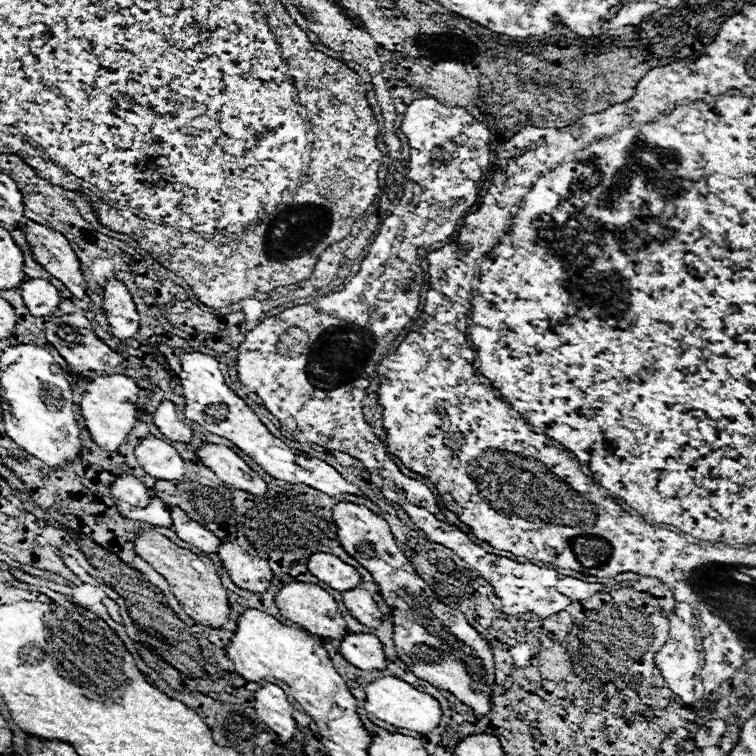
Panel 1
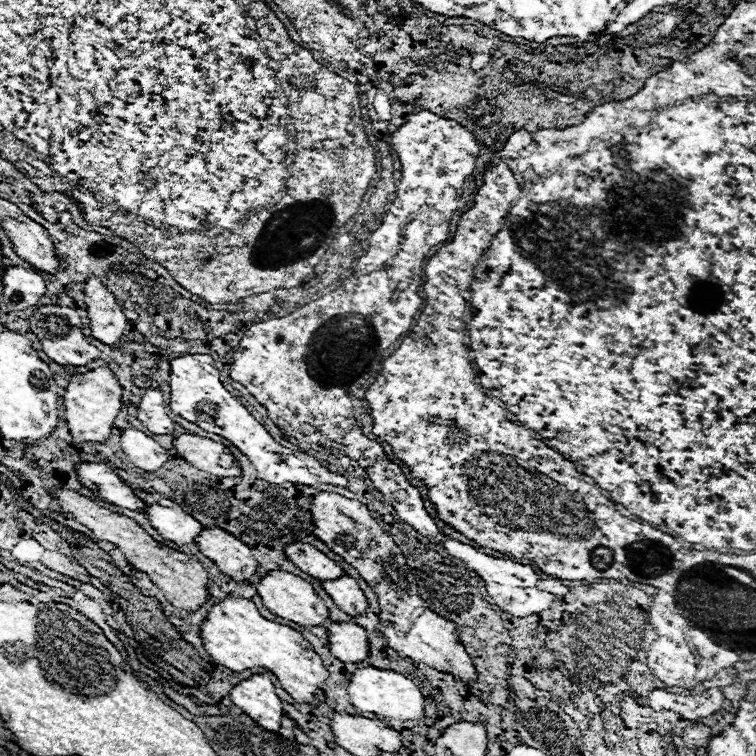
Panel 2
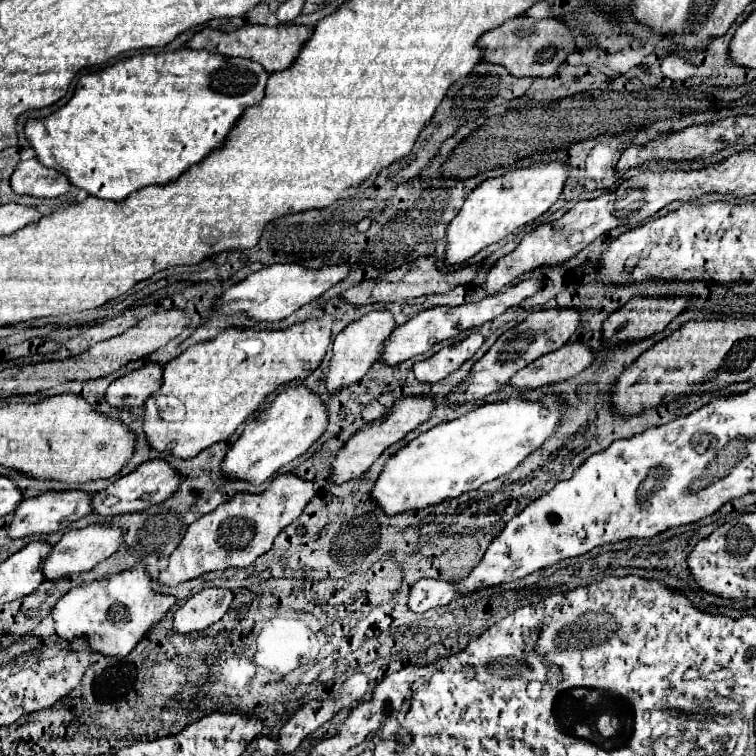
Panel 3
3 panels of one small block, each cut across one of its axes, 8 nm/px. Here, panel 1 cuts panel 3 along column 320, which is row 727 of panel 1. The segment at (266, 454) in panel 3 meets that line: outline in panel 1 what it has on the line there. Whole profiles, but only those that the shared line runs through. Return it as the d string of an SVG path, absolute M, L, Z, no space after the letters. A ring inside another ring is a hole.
M384 676L384 678L376 678L372 682L366 684L366 702L364 702L364 710L374 716L380 718L392 726L398 728L406 728L406 730L414 730L414 732L430 732L432 728L438 726L442 710L440 704L428 696L426 692L416 690L414 686L410 686L408 682L396 678L396 676Z

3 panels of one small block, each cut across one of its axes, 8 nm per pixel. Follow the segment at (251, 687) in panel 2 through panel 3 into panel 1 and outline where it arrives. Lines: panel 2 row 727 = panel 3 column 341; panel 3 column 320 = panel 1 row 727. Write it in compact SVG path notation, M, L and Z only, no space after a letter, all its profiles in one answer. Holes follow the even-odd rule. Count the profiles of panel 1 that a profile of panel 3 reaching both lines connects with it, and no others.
M266 682L260 690L254 692L254 710L258 714L258 720L264 722L272 732L278 734L282 742L292 740L296 722L292 718L292 704L286 698L286 692L276 686Z

